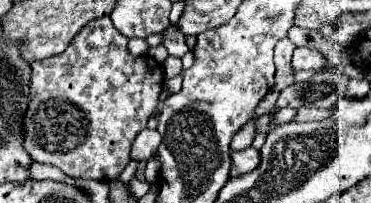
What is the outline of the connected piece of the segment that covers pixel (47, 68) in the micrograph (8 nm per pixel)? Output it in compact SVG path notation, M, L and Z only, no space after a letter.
M103 16L103 18L97 18L97 20L91 20L73 40L71 44L67 46L67 50L63 54L57 54L57 56L51 56L51 58L45 58L45 60L37 60L31 64L31 82L29 82L29 94L31 94L31 100L29 100L29 106L27 106L27 112L23 116L23 148L25 152L33 158L33 162L45 162L45 164L51 164L51 166L57 166L61 168L61 172L65 172L67 176L71 178L85 178L85 180L99 180L99 182L109 182L113 180L115 176L119 176L123 172L123 168L127 166L129 162L129 154L131 154L131 144L137 136L139 130L143 130L147 126L147 120L149 116L155 112L157 108L157 102L159 102L159 94L163 90L163 68L161 64L151 58L151 56L133 56L129 50L127 50L127 38L113 26L111 18L109 16Z

